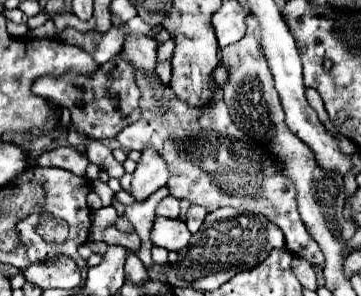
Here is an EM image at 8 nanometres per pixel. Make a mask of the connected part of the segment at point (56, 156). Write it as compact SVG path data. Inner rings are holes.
M57 147L53 151L43 153L37 159L39 167L61 167L65 171L71 171L75 175L85 175L85 169L89 165L89 159L83 151L75 147Z

